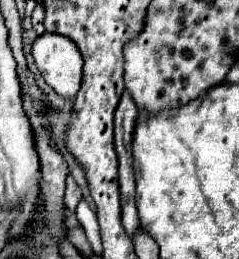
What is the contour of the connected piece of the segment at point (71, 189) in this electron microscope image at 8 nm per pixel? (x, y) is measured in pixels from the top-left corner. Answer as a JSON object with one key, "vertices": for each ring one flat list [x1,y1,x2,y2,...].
{"vertices":[[68,175,68,179,66,179,66,197,64,197,64,201,66,201,66,205,70,207,72,213,76,211,76,205,80,203,80,199,82,199,82,191,80,191,80,187,76,185,76,181,72,179,72,175]]}

